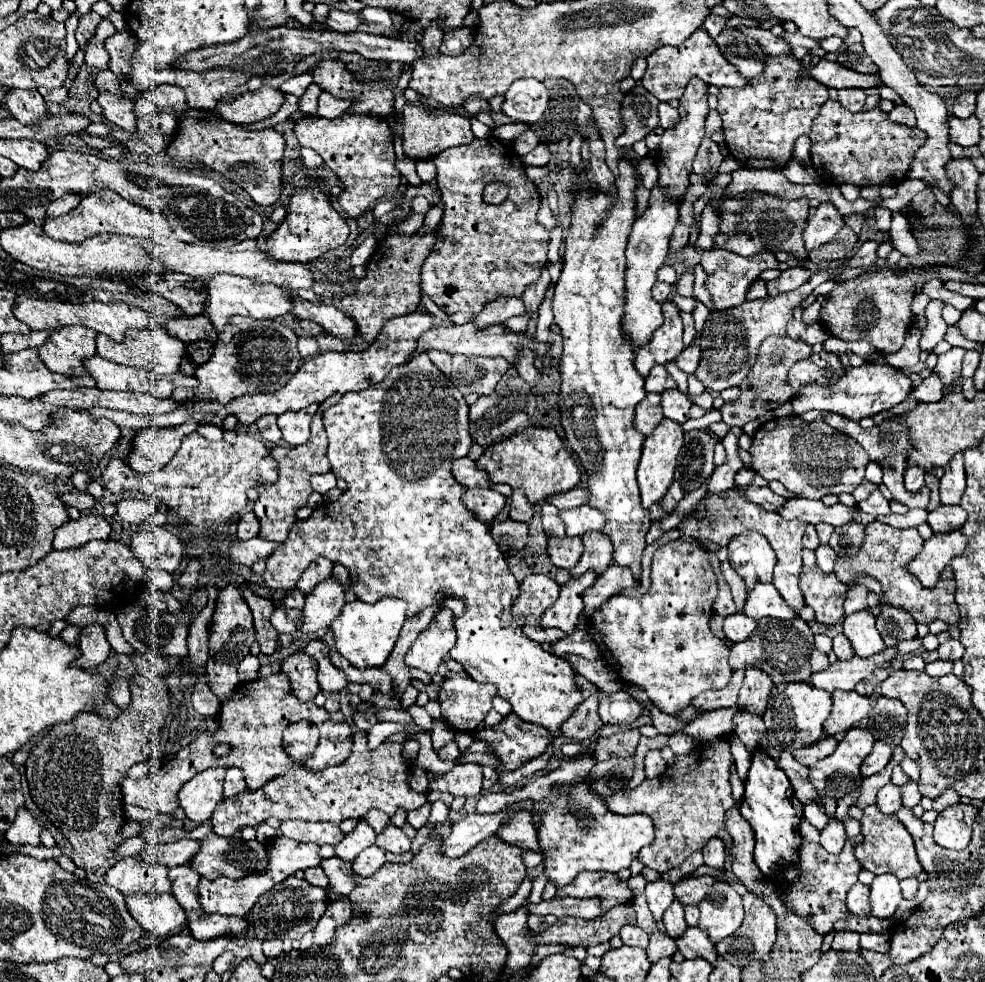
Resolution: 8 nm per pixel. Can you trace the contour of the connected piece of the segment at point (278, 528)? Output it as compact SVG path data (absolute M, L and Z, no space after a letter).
M333 394L329 396L329 400L325 400L317 414L313 416L313 422L311 422L311 438L307 444L303 446L275 446L271 448L271 458L277 462L277 468L279 468L279 476L277 476L277 482L275 484L257 484L257 492L259 492L259 498L255 502L255 516L259 518L261 522L261 530L259 530L259 538L263 540L277 540L277 542L285 542L287 536L289 536L289 530L291 526L297 522L295 520L295 512L307 504L307 498L309 494L313 492L311 484L309 484L309 478L311 474L323 474L323 472L329 472L331 470L331 464L327 460L327 436L325 436L325 428L323 428L323 420L321 420L321 414L323 410L327 410L329 406L337 404L341 400L341 394Z

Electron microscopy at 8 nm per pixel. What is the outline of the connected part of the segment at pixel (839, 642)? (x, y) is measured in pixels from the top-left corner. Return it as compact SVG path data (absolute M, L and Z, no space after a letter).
M837 634L833 638L833 652L835 652L837 660L849 660L849 658L853 658L853 648L851 648L851 644L849 644L845 634Z

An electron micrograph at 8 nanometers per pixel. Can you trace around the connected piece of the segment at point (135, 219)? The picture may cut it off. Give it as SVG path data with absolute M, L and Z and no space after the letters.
M101 190L95 194L85 196L77 208L71 212L51 218L43 224L43 232L55 240L63 242L81 242L89 236L109 232L109 234L123 234L123 236L135 236L135 238L147 238L147 240L159 240L171 236L169 222L161 212L149 212L145 208L137 208L135 204L129 204L125 198L121 198L113 190Z

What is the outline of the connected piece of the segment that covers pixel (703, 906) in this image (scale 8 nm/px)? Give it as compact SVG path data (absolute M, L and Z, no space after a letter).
M717 882L699 902L699 928L707 930L713 944L731 936L743 920L741 896L729 882Z

